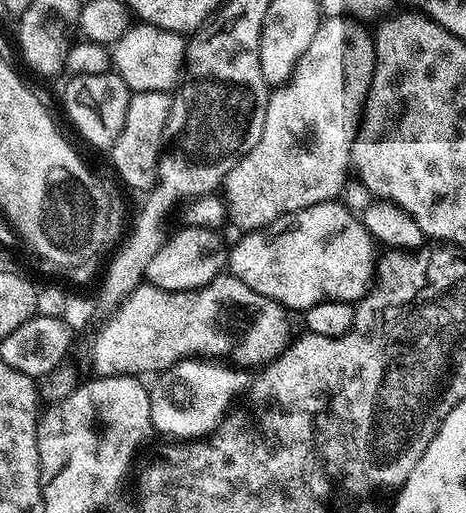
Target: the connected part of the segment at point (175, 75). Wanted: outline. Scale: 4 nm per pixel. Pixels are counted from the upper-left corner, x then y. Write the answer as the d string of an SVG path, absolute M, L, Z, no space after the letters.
M135 22L112 44L112 67L126 84L131 92L136 91L164 91L173 92L177 88L183 74L186 61L187 40L179 32L160 29L151 23Z

